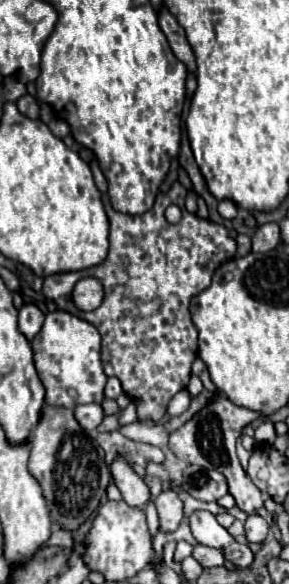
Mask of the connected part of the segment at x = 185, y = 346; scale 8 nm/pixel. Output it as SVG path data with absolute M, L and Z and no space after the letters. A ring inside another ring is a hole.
M174 183L168 193L156 197L154 209L138 217L118 213L106 201L106 215L110 219L110 251L106 261L84 271L50 275L44 279L42 289L60 309L98 329L102 335L104 371L118 377L122 389L140 399L140 421L160 421L166 415L170 397L188 385L190 367L198 353L198 331L188 311L190 299L204 291L216 267L236 253L236 241L228 237L226 227L188 213L184 197L186 189ZM172 203L182 209L182 221L176 225L164 217L166 207ZM82 277L102 279L104 285L104 301L90 313L80 313L72 303L72 289Z

